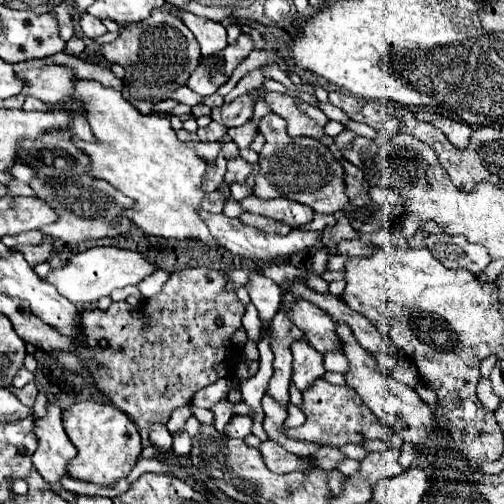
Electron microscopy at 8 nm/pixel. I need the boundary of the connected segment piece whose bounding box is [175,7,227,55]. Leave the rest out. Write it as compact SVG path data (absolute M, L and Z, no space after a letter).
M175 7L175 15L189 27L189 31L195 35L201 53L203 55L213 55L217 51L221 51L227 45L227 35L225 35L225 27L221 23L209 21L207 17L197 17L191 15L187 11L181 11L179 7Z

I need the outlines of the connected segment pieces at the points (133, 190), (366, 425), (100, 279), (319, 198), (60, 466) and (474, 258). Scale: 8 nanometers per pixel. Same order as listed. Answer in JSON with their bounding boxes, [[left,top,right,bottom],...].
[[69,79,223,247],[285,379,391,447],[45,247,155,305],[251,113,347,213],[33,403,77,485],[427,233,491,275]]

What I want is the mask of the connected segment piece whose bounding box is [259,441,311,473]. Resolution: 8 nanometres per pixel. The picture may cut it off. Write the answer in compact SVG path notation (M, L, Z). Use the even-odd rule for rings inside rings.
M263 441L259 447L265 465L273 471L273 473L291 473L291 471L307 471L311 469L309 463L305 463L301 457L287 453L279 443L275 441Z

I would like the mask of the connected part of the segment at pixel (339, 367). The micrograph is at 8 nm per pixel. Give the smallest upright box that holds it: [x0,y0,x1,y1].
[325,353,347,373]

